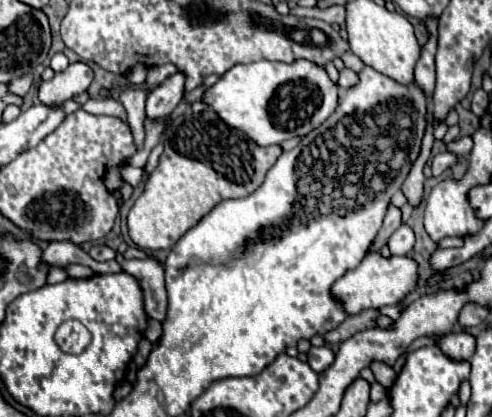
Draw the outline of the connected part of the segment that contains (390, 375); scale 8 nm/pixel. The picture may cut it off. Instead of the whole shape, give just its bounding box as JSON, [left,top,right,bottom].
[369,361,395,389]

